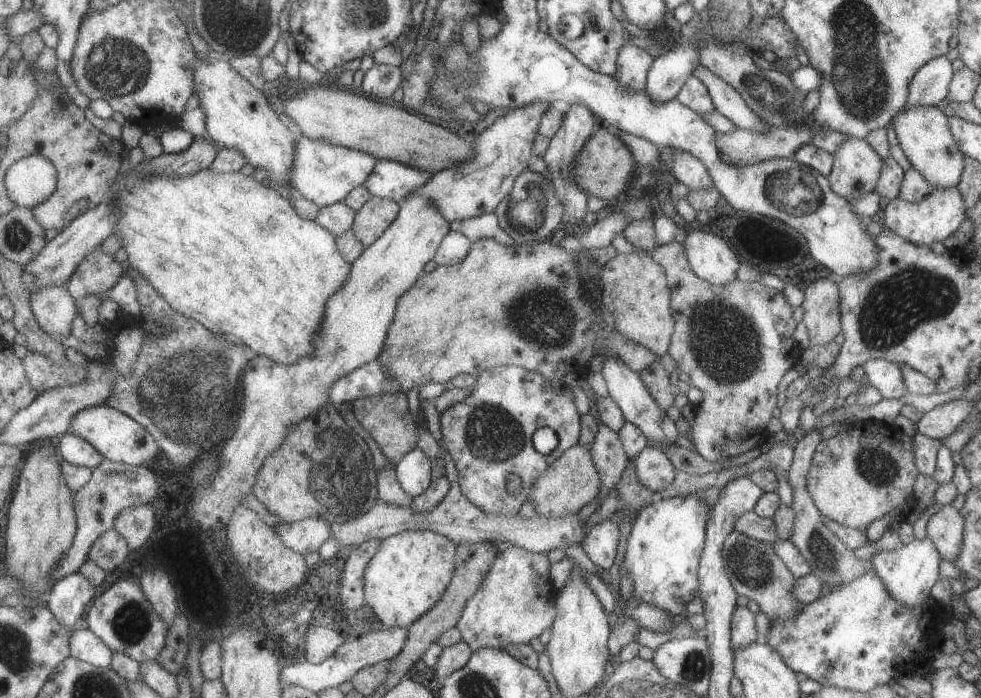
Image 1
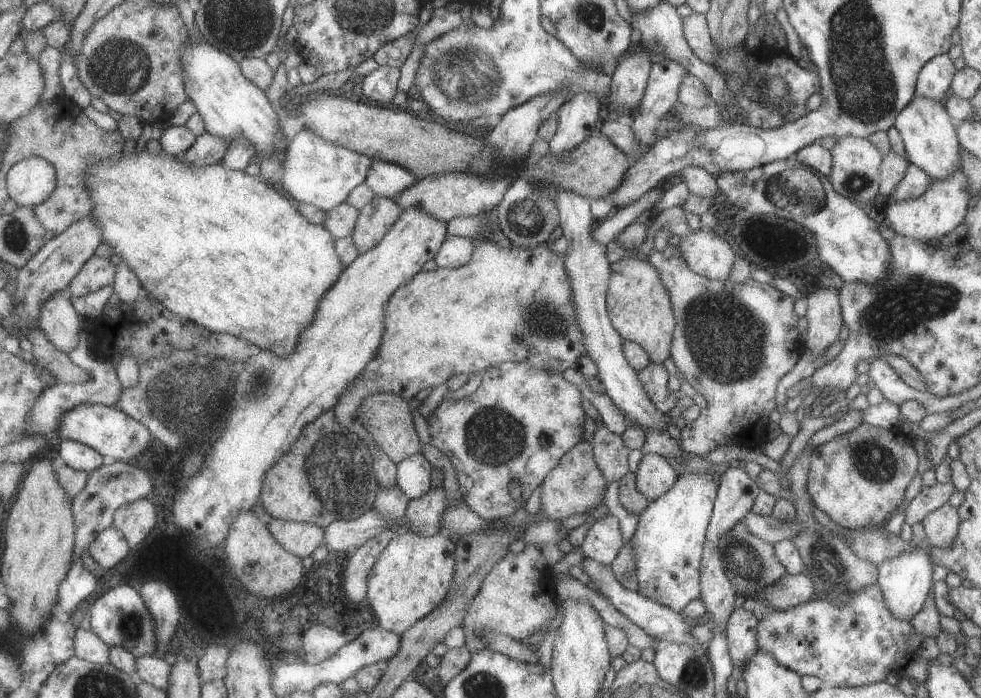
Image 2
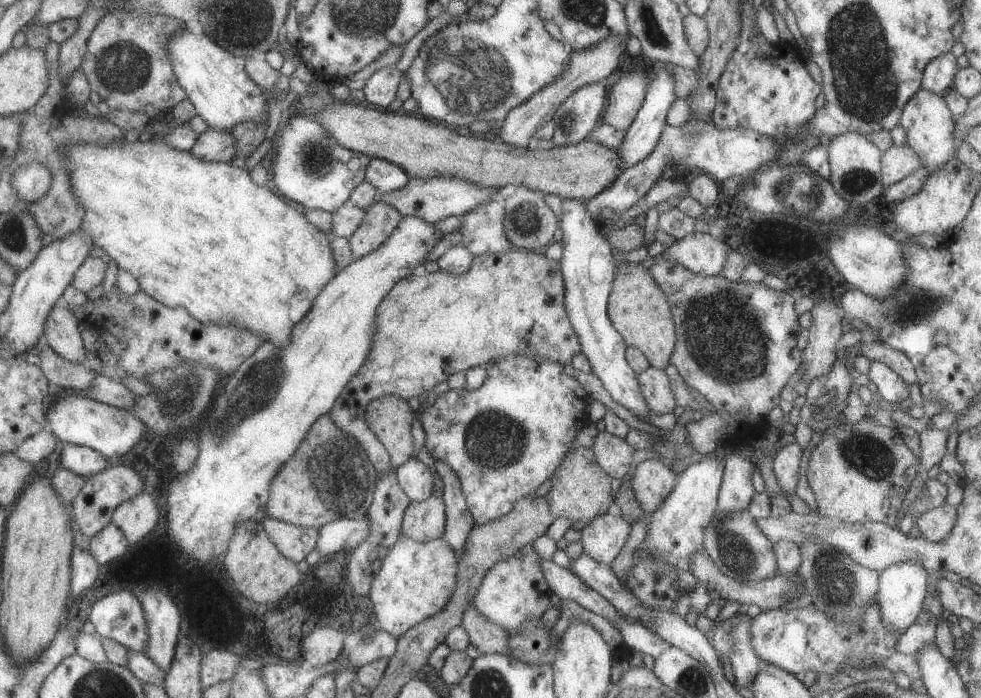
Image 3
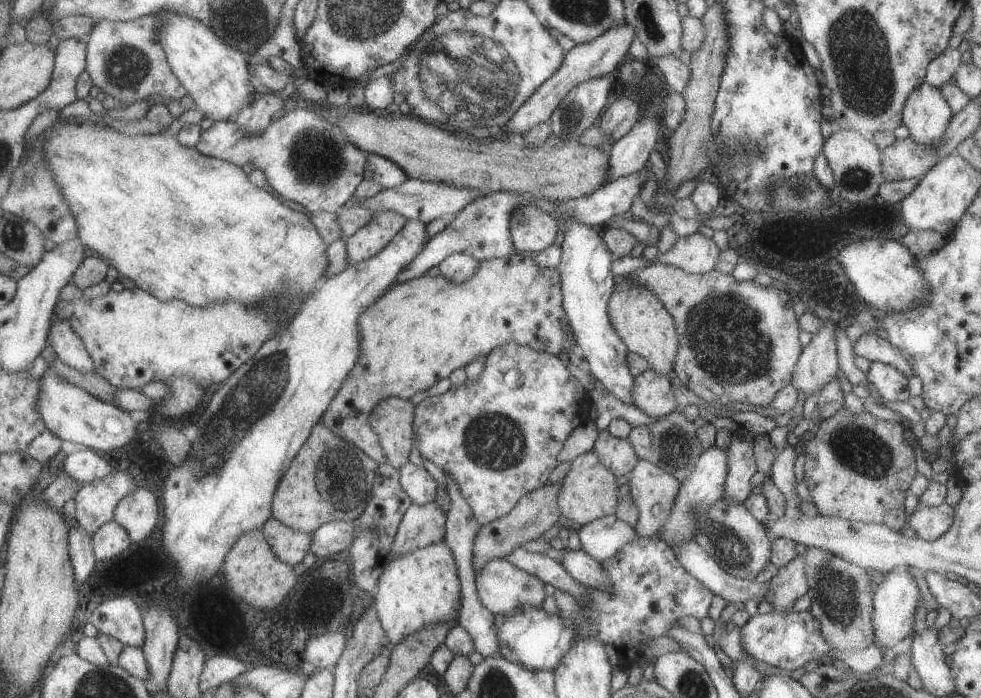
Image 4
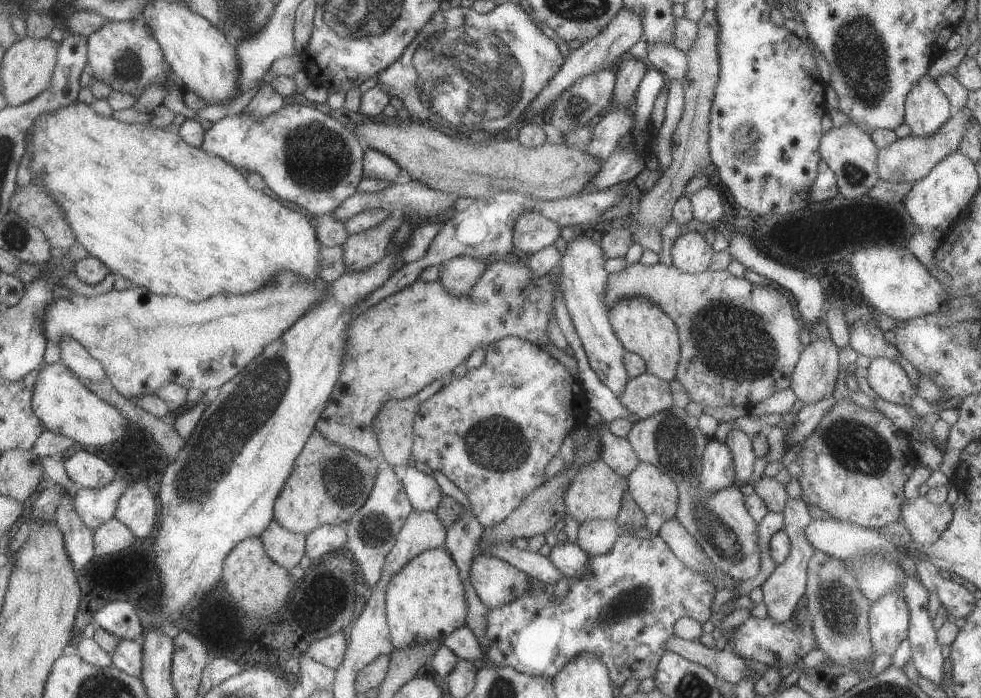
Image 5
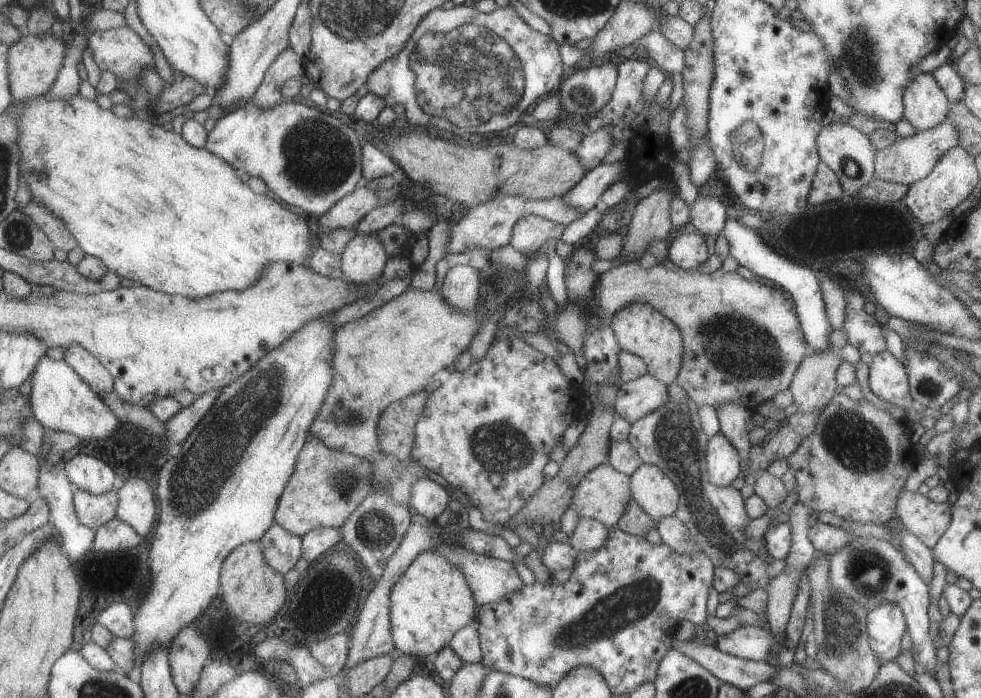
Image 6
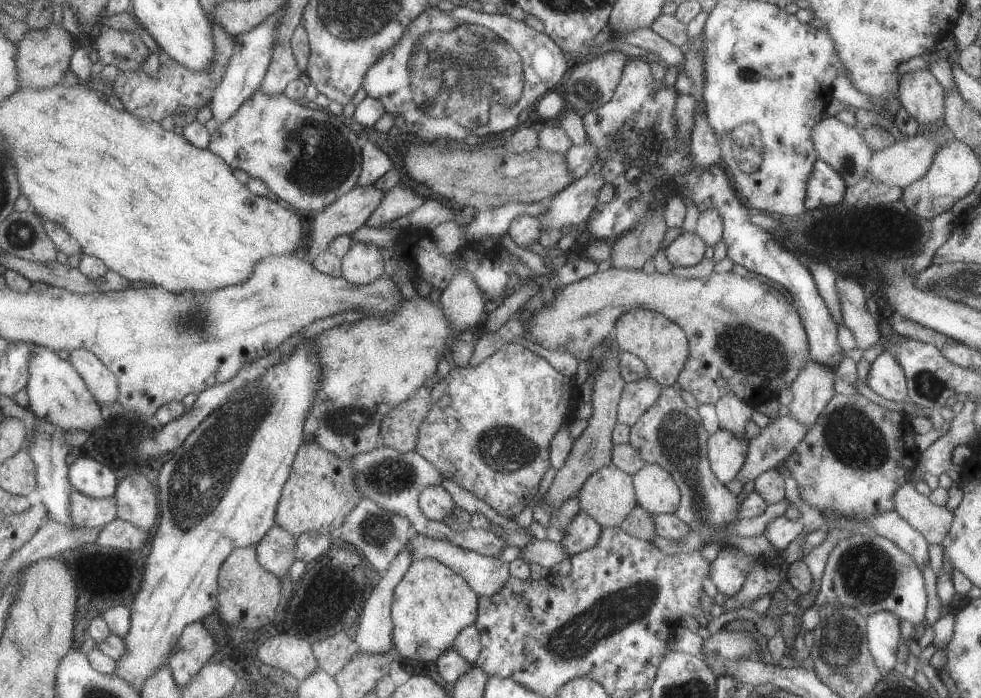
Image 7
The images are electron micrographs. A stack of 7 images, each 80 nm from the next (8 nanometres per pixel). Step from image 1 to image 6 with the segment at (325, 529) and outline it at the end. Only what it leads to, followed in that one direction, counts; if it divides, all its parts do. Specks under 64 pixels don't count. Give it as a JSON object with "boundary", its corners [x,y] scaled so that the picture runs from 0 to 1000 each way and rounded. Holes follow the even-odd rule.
{"boundary":[[[278,749],[263,774],[268,802],[290,824],[306,801],[307,769]]]}

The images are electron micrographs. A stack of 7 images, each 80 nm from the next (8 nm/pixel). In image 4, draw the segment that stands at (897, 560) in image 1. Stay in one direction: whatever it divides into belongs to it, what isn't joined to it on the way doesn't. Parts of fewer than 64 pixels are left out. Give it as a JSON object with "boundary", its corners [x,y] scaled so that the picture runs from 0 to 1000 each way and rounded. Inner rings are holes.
{"boundary":[[[925,812],[902,819],[902,828],[898,828],[898,834],[895,835],[889,857],[890,923],[905,930],[927,910],[931,897],[931,888],[933,888],[933,871],[935,871],[935,860],[937,858],[935,834],[933,834]]]}

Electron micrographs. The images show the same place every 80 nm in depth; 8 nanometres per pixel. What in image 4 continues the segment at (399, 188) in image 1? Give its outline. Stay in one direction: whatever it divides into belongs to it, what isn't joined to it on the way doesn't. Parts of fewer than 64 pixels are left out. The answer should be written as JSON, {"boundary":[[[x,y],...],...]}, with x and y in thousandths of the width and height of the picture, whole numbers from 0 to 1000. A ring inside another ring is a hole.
{"boundary":[[[375,221],[370,256],[386,264],[389,271],[407,266],[416,256],[403,234],[382,221]]]}

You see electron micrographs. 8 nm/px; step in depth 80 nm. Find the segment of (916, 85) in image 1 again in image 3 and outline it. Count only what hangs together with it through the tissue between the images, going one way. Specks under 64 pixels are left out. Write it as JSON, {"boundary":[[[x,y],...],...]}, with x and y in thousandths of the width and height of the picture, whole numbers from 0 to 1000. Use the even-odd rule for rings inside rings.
{"boundary":[[[969,74],[959,77],[943,92],[937,126],[958,136],[961,129],[965,129],[966,123],[969,123],[976,100],[973,80]]]}

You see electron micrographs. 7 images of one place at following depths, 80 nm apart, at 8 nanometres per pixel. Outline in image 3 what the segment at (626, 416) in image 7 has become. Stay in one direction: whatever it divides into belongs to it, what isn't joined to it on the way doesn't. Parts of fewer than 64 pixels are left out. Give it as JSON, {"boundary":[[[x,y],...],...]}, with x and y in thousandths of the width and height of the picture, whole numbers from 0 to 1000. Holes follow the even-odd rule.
{"boundary":[[[661,526],[649,536],[648,542],[660,587],[668,595],[686,590],[688,572],[677,529]]]}

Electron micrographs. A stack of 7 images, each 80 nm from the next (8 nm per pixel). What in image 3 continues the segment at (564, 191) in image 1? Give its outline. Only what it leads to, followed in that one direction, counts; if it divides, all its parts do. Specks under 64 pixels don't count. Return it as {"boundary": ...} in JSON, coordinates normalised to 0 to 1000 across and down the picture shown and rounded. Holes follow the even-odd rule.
{"boundary":[[[616,117],[596,122],[582,132],[566,158],[566,186],[563,201],[566,211],[588,206],[597,199],[611,178],[617,146]],[[572,287],[572,314],[569,325],[574,332],[573,367],[570,375],[574,410],[576,410],[576,446],[584,470],[592,507],[598,514],[602,534],[612,546],[622,570],[637,583],[651,600],[664,593],[653,567],[648,537],[637,514],[638,494],[627,474],[619,454],[619,427],[623,420],[627,397],[627,375],[623,367],[620,344],[611,337],[611,319],[604,317],[602,307],[594,295],[596,287]]]}

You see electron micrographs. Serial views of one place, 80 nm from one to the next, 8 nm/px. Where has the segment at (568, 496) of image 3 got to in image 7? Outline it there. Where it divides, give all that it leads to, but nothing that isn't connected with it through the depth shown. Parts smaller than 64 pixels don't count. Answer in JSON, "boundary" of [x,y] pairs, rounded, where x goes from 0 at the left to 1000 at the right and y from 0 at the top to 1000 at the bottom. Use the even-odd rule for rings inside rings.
{"boundary":[[[625,665],[613,669],[599,682],[589,702],[588,713],[589,731],[599,736],[614,755],[631,755],[641,732],[648,723],[644,683]]]}

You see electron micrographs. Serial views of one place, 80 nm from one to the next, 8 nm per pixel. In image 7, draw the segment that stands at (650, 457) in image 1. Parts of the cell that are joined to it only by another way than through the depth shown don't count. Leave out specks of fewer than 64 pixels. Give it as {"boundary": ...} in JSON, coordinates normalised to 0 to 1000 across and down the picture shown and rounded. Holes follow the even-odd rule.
{"boundary":[[[657,663],[644,683],[648,722],[662,736],[686,736],[693,705],[684,681],[668,663]]]}

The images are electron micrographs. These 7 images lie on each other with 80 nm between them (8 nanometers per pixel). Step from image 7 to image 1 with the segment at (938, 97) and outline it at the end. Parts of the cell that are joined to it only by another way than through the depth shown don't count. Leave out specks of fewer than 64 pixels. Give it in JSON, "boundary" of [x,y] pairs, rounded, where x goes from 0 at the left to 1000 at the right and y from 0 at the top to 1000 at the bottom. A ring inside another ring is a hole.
{"boundary":[[[934,150],[917,159],[908,176],[918,216],[927,229],[928,238],[935,244],[950,269],[975,266],[983,241],[983,222],[967,192],[965,172],[960,152]]]}

